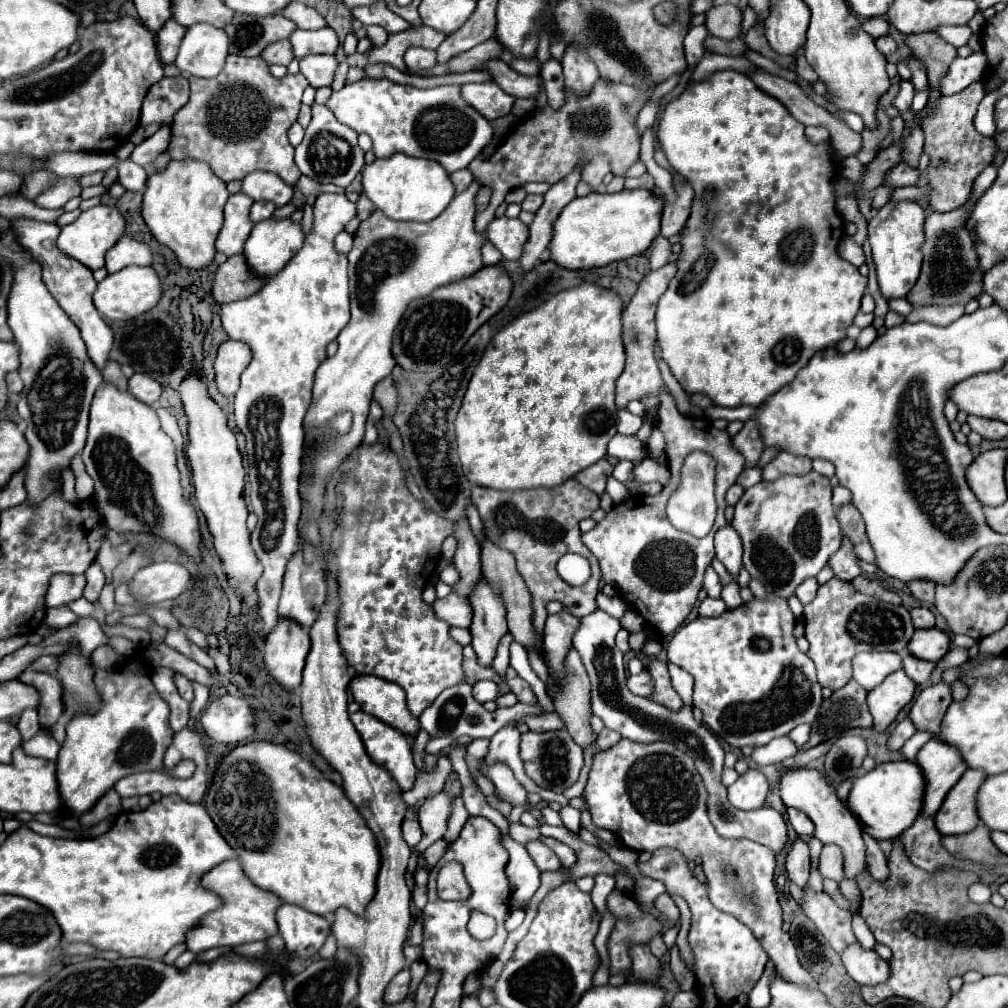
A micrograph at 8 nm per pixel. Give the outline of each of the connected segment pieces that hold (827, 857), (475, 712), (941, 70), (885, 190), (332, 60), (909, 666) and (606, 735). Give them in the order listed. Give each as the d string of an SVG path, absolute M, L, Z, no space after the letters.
M824 845L822 855L820 855L820 873L822 877L842 881L844 879L844 855L840 853L840 847L836 845Z
M460 683L456 687L448 687L448 691L442 691L438 695L438 699L420 715L420 725L422 729L430 735L430 737L484 737L490 739L492 735L496 735L496 731L500 731L500 727L504 727L504 723L512 723L522 719L524 715L532 715L532 713L544 713L544 709L538 705L524 705L524 703L516 703L510 709L496 709L494 713L486 711L474 697L472 697L472 687L468 683Z
M928 31L924 35L906 35L904 43L910 47L912 55L918 57L928 71L928 81L932 85L932 93L928 99L928 105L936 103L940 97L938 91L938 81L942 75L946 75L948 65L952 63L952 59L956 57L956 49L952 45L948 45L946 41L942 41L936 33Z
M876 187L874 189L874 197L872 197L872 213L876 213L880 207L884 207L888 201L890 201L890 193L892 193L894 189L892 187Z
M306 55L300 59L300 71L312 87L328 87L334 81L338 61L334 55Z
M908 651L902 653L902 663L904 663L904 671L908 673L908 677L916 683L926 683L932 675L932 669L934 669L934 663L930 661L924 661L924 659L916 659L914 655L910 655Z
M604 729L604 731L598 735L598 741L596 741L596 743L598 743L598 747L604 751L604 749L614 747L614 745L616 745L620 739L622 739L622 737L620 737L616 731L612 733L610 729Z

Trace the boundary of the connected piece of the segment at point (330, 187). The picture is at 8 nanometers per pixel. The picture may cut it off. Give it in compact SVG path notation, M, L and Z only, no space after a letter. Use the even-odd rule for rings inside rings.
M300 177L298 181L298 189L304 193L304 197L318 197L322 193L344 193L342 187L336 187L333 183L322 184L317 181L312 181L312 179L306 179L306 177Z

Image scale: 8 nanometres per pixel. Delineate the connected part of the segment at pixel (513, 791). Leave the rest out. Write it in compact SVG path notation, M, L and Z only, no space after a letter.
M482 763L482 773L486 777L490 777L496 785L496 795L500 797L500 801L510 803L512 807L528 807L528 797L526 791L522 789L522 785L514 779L512 771L506 765L492 765L492 767L484 767Z

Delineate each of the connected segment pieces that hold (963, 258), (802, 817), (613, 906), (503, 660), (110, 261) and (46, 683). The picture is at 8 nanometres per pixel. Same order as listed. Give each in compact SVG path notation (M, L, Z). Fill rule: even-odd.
M970 201L964 207L950 213L932 213L924 223L924 245L922 245L922 271L906 295L906 299L914 305L966 305L970 299L976 299L982 293L982 271L978 263L978 255L974 249L974 241L966 227L972 205Z
M786 809L786 815L788 815L788 821L790 825L794 827L794 831L804 837L804 839L810 839L814 835L814 825L810 823L808 815L798 811L798 809Z
M614 889L608 899L606 899L608 911L616 917L616 925L610 933L608 939L608 953L610 953L610 975L618 975L622 973L626 977L626 981L632 979L632 959L630 959L630 947L632 945L644 945L650 943L652 935L656 935L658 931L662 931L662 925L658 919L654 919L652 915L646 915L640 905L634 901L634 897L630 893L624 893L620 889Z
M506 633L506 635L500 639L498 653L496 653L496 659L494 659L494 663L492 663L494 671L496 671L500 677L504 677L504 671L506 671L506 667L508 667L508 647L510 647L510 643L512 643L512 635Z
M124 235L106 253L106 269L108 269L108 273L116 273L116 271L120 271L120 269L124 269L128 265L150 265L150 263L152 263L150 249L144 243L132 239L128 235Z
M26 669L18 679L22 683L26 683L26 685L34 685L42 695L42 703L46 705L46 719L40 719L40 725L42 727L54 725L62 717L62 687L60 687L60 679L56 675L38 673L38 671L32 671L32 669Z

